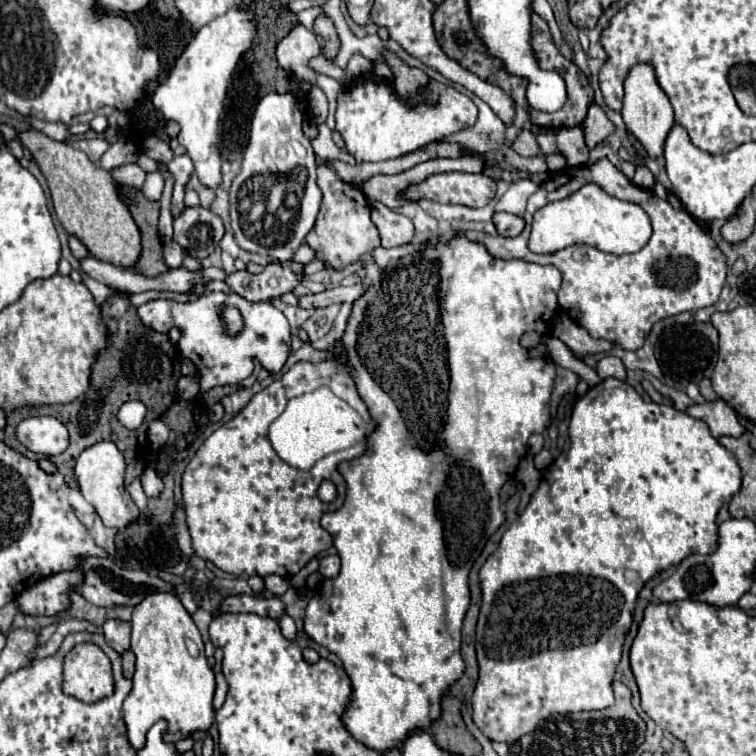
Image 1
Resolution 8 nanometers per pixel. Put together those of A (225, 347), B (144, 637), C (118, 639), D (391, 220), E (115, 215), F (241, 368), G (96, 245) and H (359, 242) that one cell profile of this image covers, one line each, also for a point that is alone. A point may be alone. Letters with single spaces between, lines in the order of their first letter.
A F
B
C
D
E G
H

